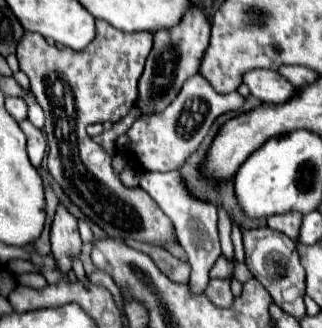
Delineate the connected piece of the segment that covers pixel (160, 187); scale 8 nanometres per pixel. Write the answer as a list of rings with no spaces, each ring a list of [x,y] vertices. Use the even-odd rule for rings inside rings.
[[[144,172],[142,180],[140,180],[140,188],[144,188],[156,200],[156,204],[164,210],[164,214],[168,214],[172,218],[180,246],[188,254],[188,262],[192,266],[190,286],[194,292],[202,292],[210,280],[208,272],[210,272],[212,264],[216,262],[216,258],[220,256],[216,208],[212,204],[206,204],[206,202],[192,198],[186,192],[186,188],[182,186],[178,172]]]

